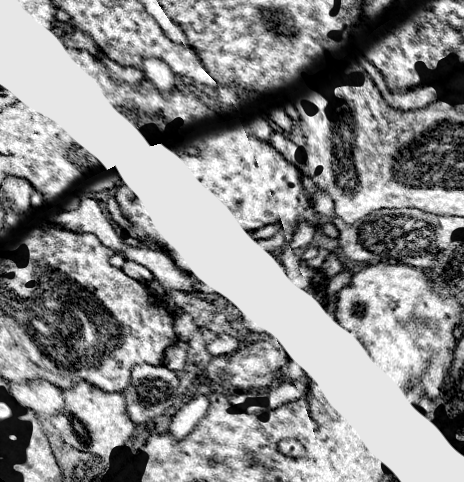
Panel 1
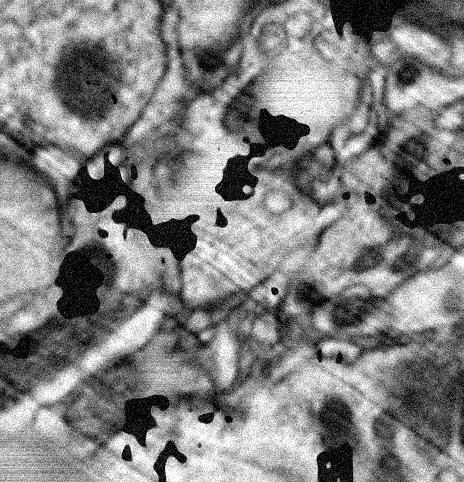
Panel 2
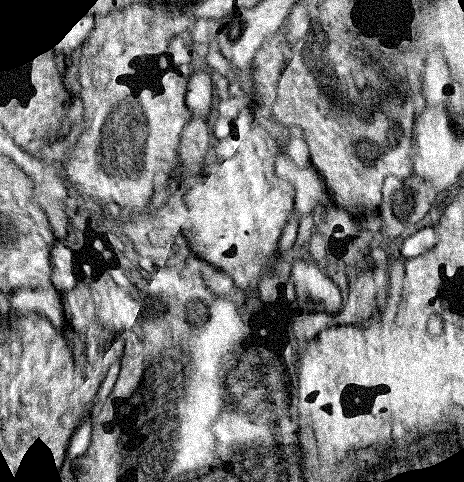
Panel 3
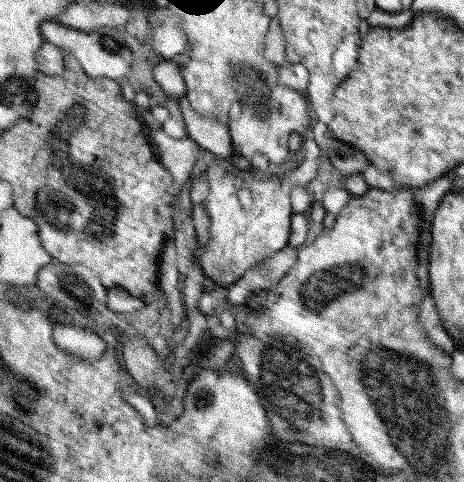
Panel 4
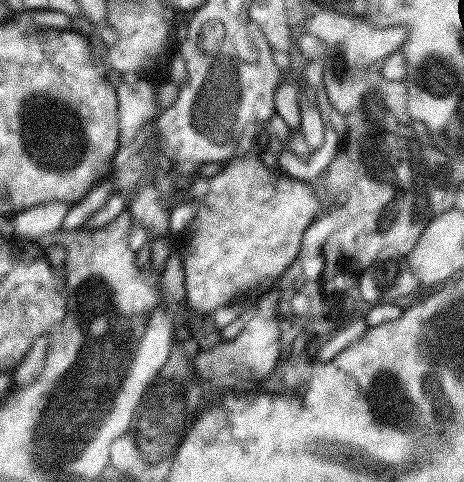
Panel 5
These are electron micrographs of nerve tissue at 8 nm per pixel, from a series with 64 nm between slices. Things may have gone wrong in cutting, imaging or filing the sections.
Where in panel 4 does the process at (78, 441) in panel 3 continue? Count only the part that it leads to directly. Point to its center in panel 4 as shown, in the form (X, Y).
(461, 366)

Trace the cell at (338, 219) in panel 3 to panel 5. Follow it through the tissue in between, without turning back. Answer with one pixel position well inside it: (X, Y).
(301, 304)

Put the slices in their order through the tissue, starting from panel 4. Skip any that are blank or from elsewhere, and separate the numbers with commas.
4, 1, 3, 2, 5

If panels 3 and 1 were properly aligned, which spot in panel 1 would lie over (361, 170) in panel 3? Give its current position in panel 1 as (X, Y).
(129, 335)

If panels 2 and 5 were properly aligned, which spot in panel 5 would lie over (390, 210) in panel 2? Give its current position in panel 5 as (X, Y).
(379, 170)

